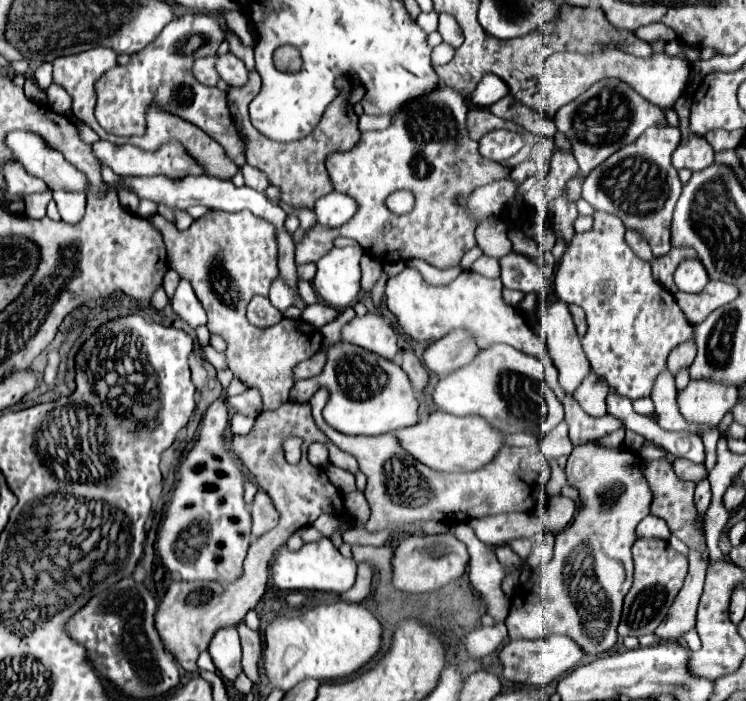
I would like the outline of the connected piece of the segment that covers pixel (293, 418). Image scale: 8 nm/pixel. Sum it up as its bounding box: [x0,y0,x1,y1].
[230,402,338,540]

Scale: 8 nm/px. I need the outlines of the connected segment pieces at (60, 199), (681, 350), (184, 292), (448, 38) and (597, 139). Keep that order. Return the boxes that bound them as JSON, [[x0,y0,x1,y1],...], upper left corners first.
[[56,192,86,224],[668,342,694,374],[172,280,206,328],[438,14,462,46],[554,80,666,176]]

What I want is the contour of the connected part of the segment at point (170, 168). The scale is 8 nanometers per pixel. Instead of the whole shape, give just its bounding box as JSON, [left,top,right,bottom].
[92,140,204,178]

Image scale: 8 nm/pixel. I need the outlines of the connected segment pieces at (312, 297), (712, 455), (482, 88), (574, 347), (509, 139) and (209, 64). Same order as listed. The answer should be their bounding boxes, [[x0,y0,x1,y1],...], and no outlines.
[[298,282,318,304],[698,428,720,470],[470,74,508,108],[540,304,590,394],[480,130,524,162],[194,56,220,86]]

